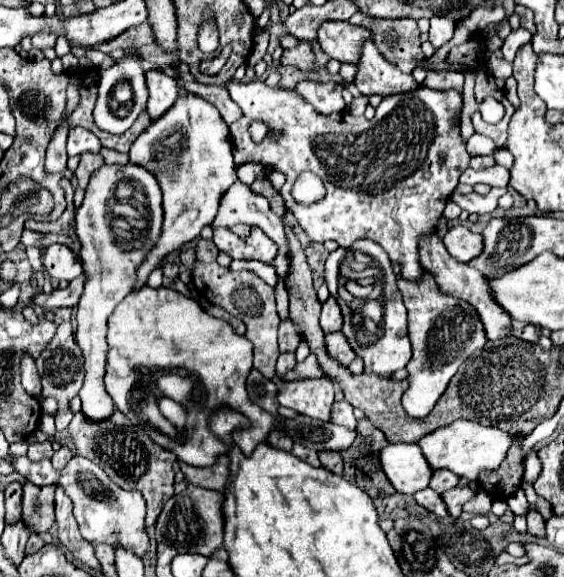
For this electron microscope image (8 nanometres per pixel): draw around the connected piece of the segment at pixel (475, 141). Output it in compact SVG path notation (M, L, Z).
M479 133L471 135L469 141L467 141L467 151L469 151L469 155L491 155L495 149L497 149L497 145L493 143L493 139L483 137L483 135L479 135Z

